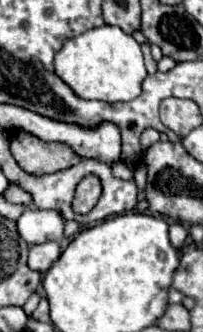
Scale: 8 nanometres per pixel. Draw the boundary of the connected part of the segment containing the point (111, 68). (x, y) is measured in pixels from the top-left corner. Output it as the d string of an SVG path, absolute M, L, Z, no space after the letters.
M102 25L68 39L56 53L54 71L78 97L106 103L136 99L142 93L142 81L146 79L146 67L138 41L132 35L126 35L120 27L110 25Z

